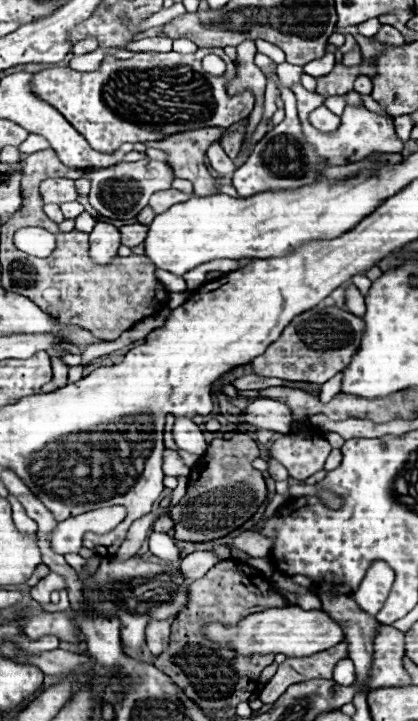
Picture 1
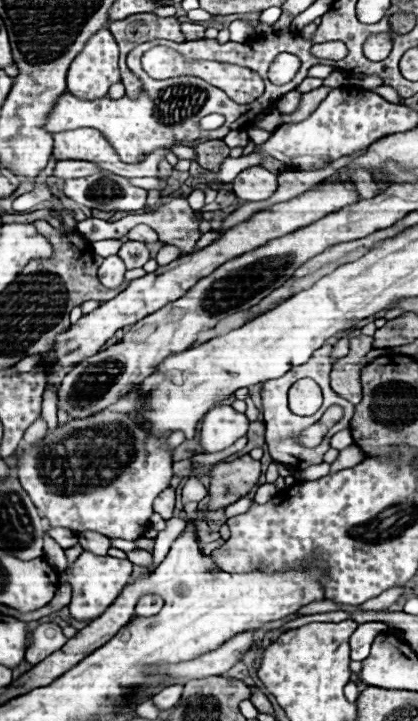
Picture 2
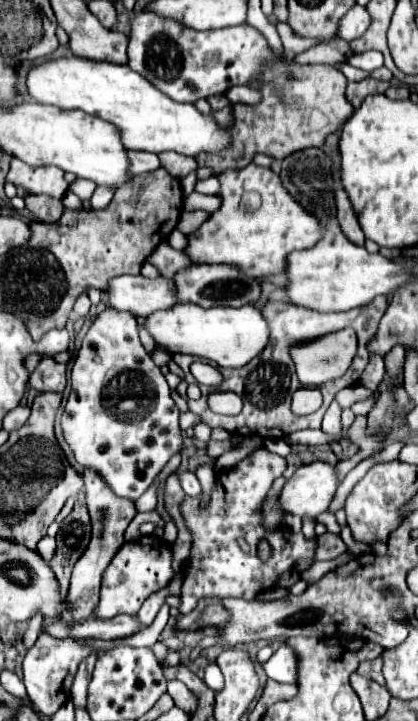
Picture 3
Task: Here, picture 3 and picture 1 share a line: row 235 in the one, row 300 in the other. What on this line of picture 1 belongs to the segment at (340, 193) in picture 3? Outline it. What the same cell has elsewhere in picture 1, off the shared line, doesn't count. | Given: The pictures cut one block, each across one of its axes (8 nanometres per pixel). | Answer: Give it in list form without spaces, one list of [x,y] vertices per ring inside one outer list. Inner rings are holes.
[[[354,284],[346,286],[346,310],[352,312],[354,316],[364,316],[366,306],[364,306],[364,296],[360,294],[360,290]]]

